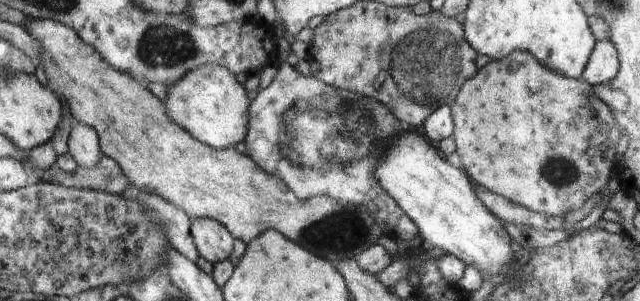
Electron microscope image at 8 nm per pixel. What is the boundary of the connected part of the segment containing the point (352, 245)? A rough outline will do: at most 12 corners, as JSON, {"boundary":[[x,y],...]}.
{"boundary":[[33,19],[48,88],[135,188],[331,262],[387,238],[167,120],[70,26]]}

